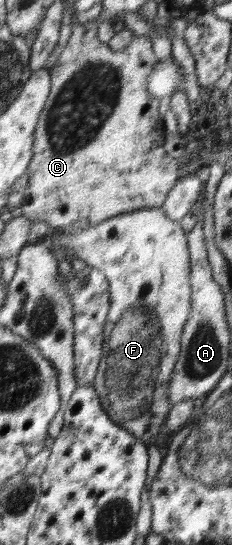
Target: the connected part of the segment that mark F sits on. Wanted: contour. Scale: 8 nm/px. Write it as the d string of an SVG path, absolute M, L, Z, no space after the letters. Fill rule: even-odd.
M157 207L107 219L107 222L81 233L61 233L59 242L59 246L67 251L67 259L80 258L87 264L105 270L108 275L112 308L106 327L103 361L95 384L103 407L115 423L121 424L143 443L153 443L161 435L161 423L173 405L169 400L169 385L181 355L181 337L193 311L193 304L189 305L192 303L189 299L192 299L193 287L189 287L192 269L189 269L190 249L187 249L187 240L180 223L171 220Z

